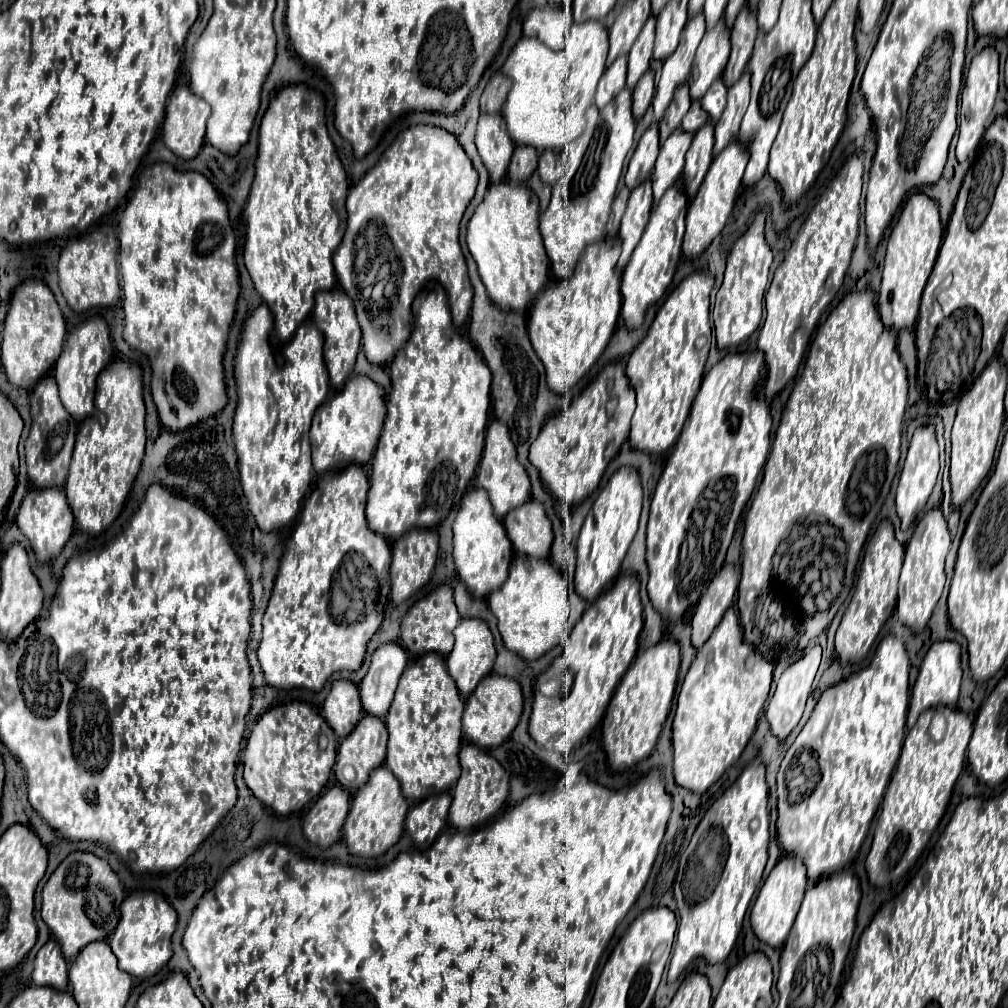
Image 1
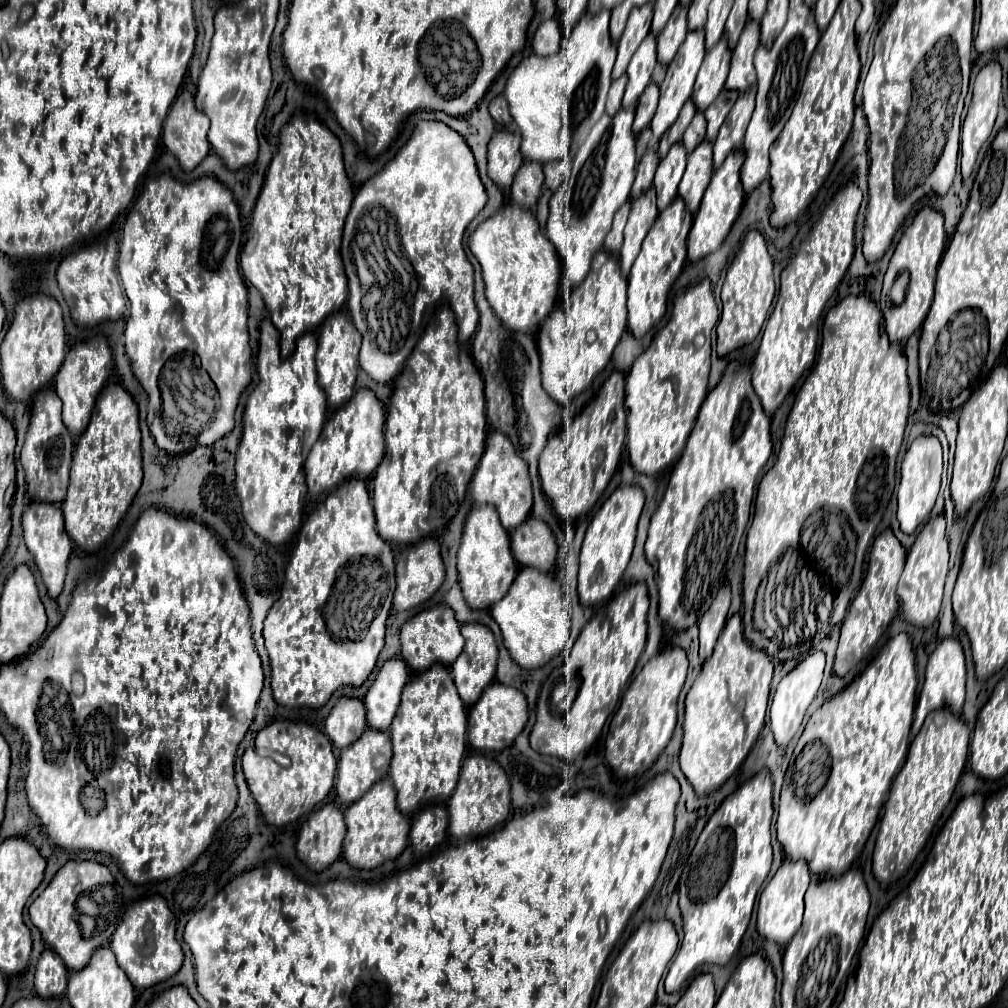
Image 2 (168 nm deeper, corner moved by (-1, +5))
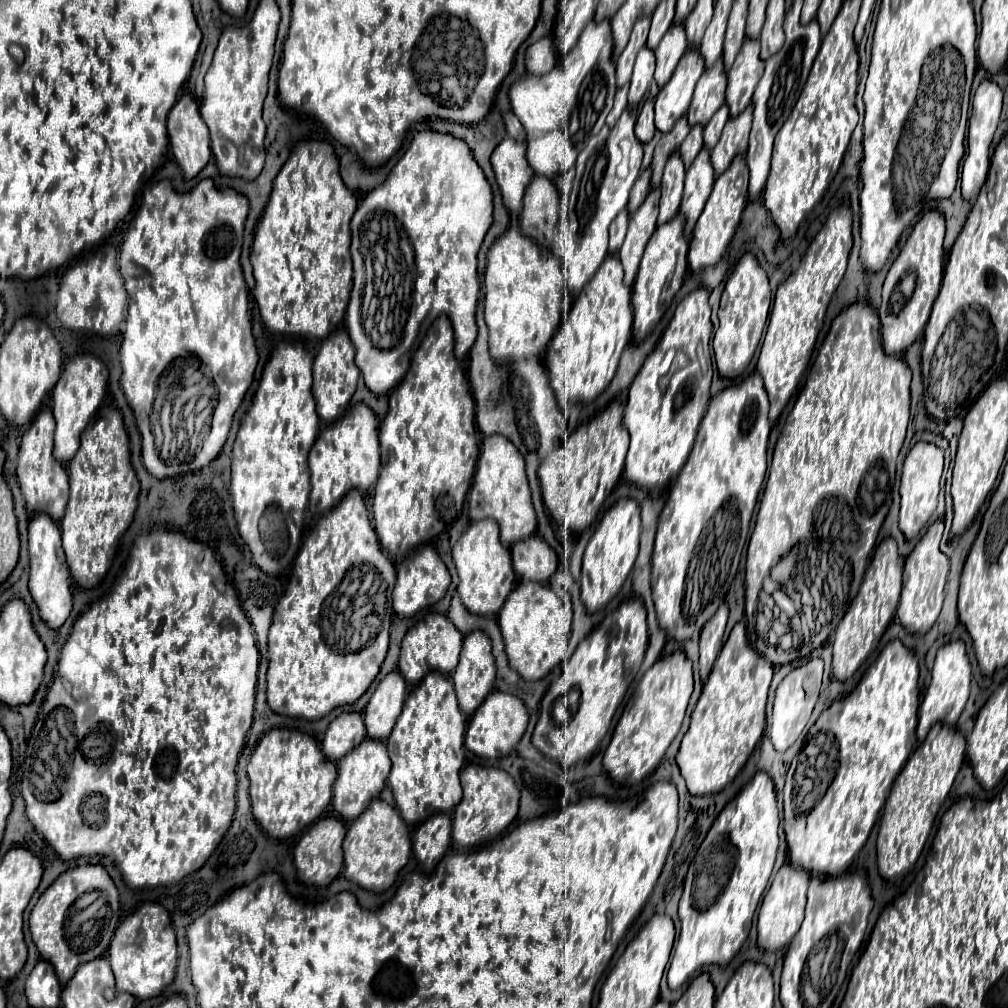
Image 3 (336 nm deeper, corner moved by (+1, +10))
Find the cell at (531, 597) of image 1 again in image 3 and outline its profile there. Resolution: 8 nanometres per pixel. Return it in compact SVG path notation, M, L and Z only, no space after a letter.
M520 582L510 592L502 614L498 614L498 624L504 636L510 666L524 680L540 680L566 656L572 608L566 610L562 600L550 590L550 586L538 586L536 582Z

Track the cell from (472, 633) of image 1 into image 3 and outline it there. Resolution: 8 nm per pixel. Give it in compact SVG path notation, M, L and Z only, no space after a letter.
M468 634L460 652L460 664L452 674L454 690L460 702L460 710L470 716L484 702L494 688L496 664L492 656L490 638L486 634Z

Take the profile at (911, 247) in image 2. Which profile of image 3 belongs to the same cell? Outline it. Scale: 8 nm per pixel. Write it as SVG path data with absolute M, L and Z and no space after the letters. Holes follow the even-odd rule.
M930 210L926 212L920 222L914 226L906 246L902 248L900 256L894 260L886 282L884 282L884 292L882 292L882 306L880 306L880 324L882 324L882 344L886 354L902 354L908 346L912 346L922 334L924 334L924 326L930 318L932 312L932 304L940 292L942 286L942 276L944 276L944 250L942 250L942 240L944 240L944 218L938 210ZM906 272L916 272L916 290L912 294L912 298L906 302L906 306L898 312L898 314L888 314L888 304L890 304L890 296L894 292L894 288L898 286L900 278Z

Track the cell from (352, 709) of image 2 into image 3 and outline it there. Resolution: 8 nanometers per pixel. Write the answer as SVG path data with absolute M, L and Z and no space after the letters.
M346 712L338 716L324 734L322 752L330 762L338 762L348 752L352 752L366 738L366 728L362 716L356 712Z

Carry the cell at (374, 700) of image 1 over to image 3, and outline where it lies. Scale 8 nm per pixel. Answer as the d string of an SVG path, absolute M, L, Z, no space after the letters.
M398 672L388 674L372 694L366 710L364 710L364 724L366 732L372 740L384 740L390 736L404 700L406 700L406 682Z

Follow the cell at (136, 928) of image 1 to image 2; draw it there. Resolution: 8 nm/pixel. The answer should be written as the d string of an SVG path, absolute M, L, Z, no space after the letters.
M152 895L136 901L122 917L122 923L112 935L110 943L120 967L132 979L134 987L150 987L172 977L182 965L182 949L176 941L176 917L172 915L162 895Z

